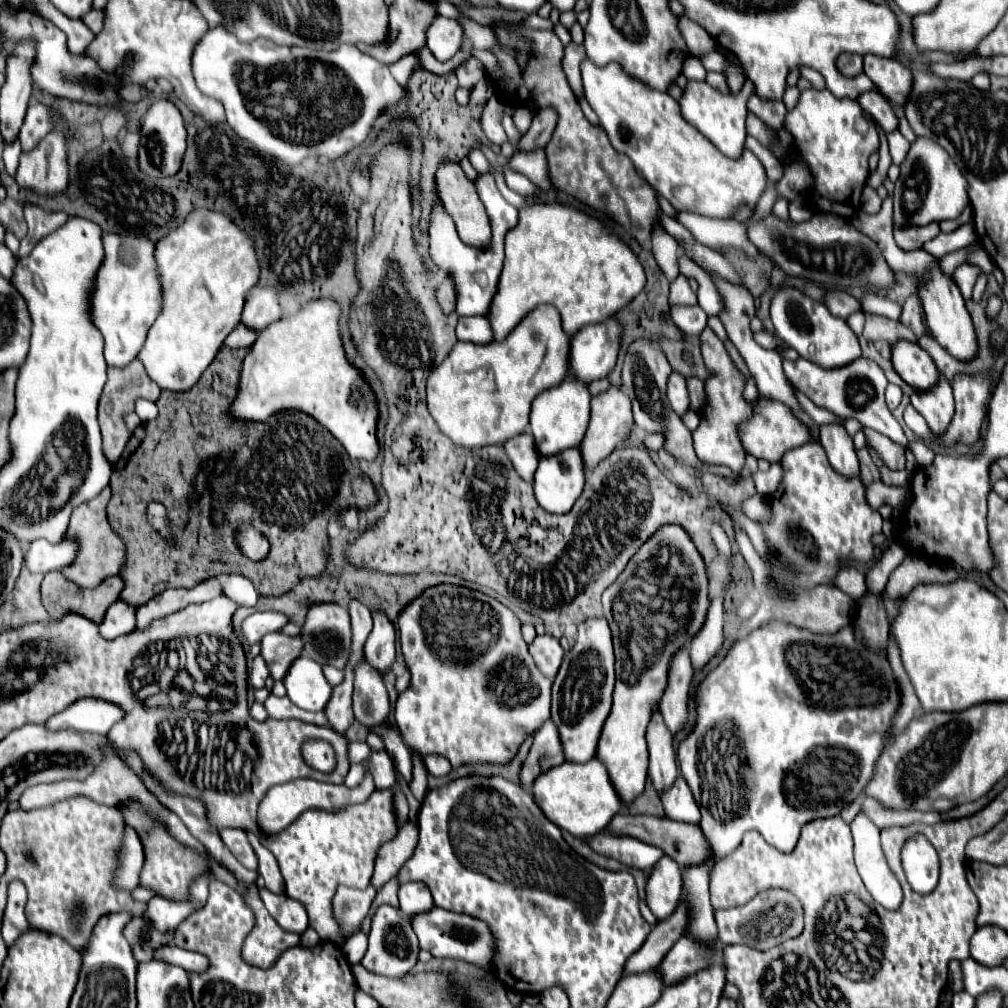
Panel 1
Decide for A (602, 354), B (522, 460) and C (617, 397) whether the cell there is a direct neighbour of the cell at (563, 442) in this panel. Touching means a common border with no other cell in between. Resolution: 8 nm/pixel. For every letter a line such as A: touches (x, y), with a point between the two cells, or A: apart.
A: touches (579, 379)
B: touches (535, 442)
C: touches (588, 423)

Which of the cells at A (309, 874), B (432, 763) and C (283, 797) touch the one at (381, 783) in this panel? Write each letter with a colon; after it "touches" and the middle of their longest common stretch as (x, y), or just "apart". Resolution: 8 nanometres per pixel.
A: touches (384, 789)
B: apart
C: touches (372, 780)

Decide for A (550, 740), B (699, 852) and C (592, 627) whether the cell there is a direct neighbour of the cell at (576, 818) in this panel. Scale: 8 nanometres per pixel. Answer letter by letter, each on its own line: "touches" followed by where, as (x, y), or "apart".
A: touches (545, 771)
B: touches (614, 816)
C: touches (580, 761)

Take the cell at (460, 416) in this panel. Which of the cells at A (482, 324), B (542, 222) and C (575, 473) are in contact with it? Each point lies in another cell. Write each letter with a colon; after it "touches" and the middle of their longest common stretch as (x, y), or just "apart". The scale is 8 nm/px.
A: touches (475, 342)
B: touches (533, 309)
C: apart

